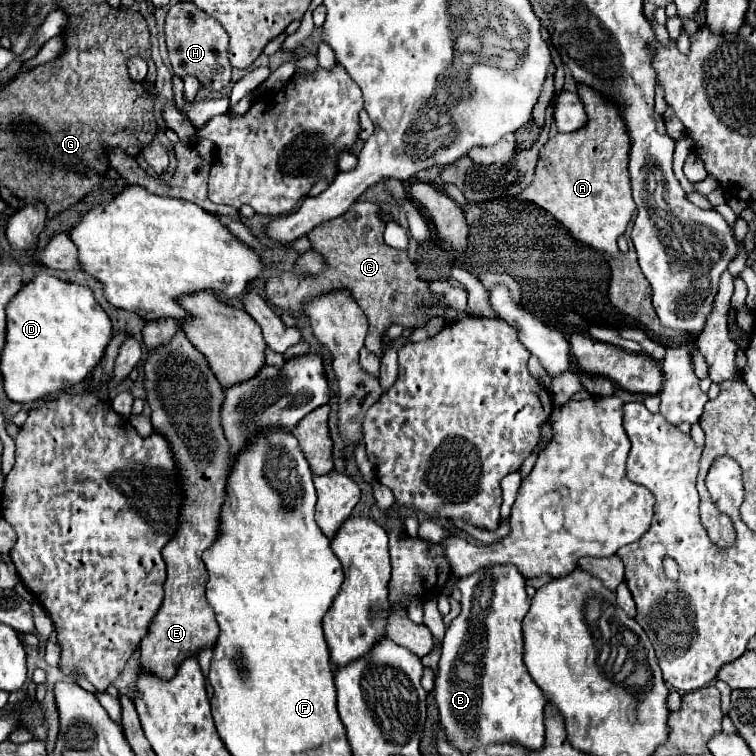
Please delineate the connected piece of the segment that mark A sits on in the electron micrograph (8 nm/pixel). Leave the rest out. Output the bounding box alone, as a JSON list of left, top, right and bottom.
[516,85,636,257]

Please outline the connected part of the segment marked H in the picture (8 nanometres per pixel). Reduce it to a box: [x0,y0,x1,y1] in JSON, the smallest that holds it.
[166,3,232,91]

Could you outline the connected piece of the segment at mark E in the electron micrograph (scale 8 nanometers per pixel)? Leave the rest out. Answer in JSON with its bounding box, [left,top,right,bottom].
[138,331,230,681]

